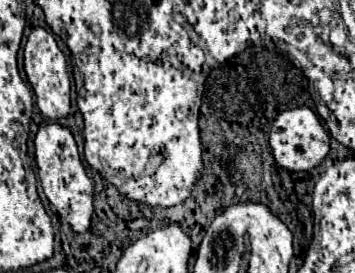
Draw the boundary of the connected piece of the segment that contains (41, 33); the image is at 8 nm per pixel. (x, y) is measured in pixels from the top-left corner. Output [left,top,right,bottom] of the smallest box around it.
[24,29,70,119]

